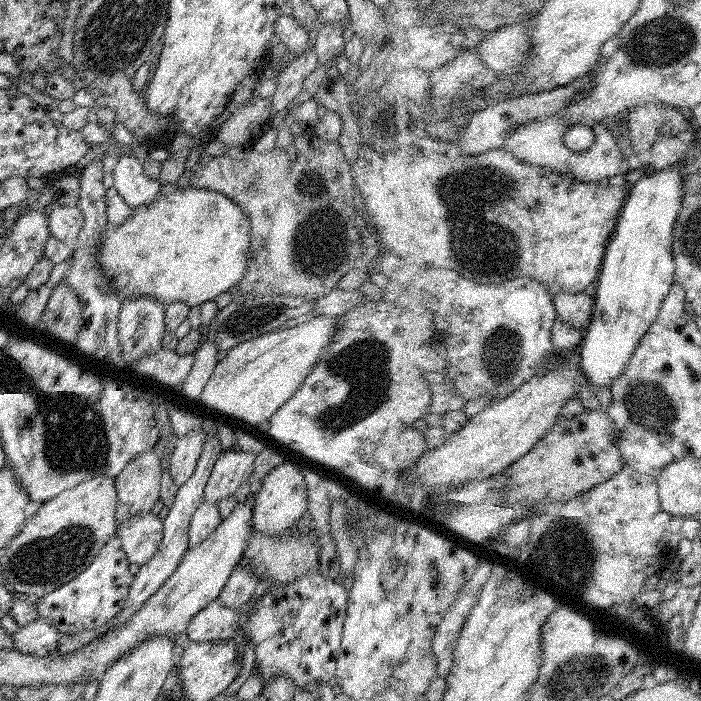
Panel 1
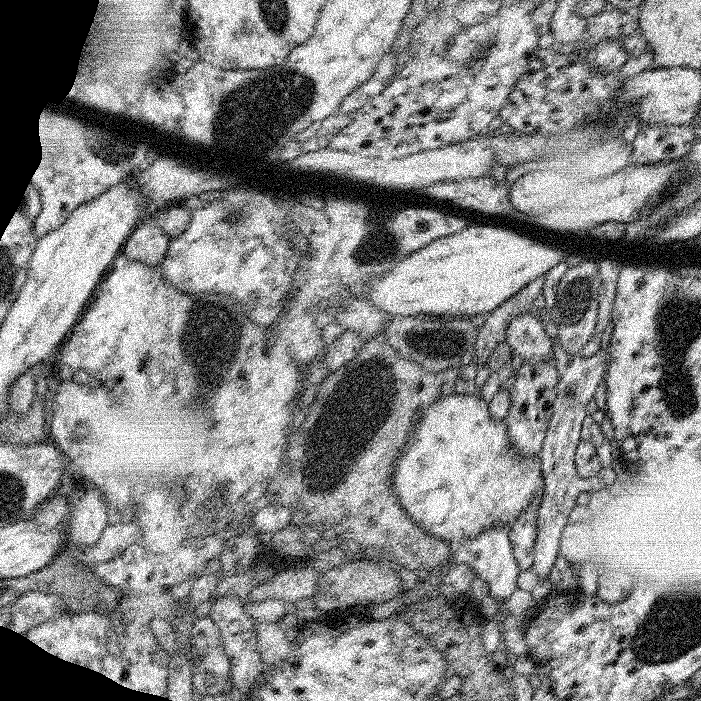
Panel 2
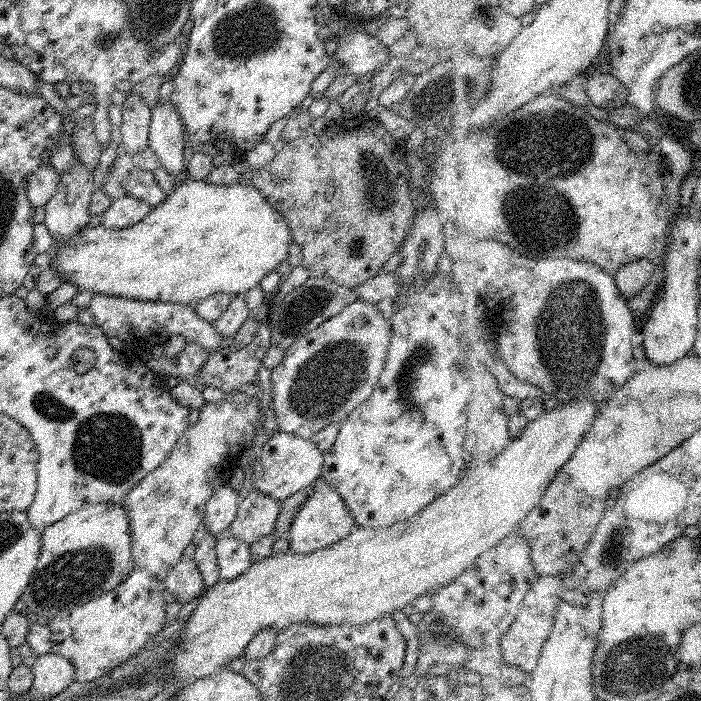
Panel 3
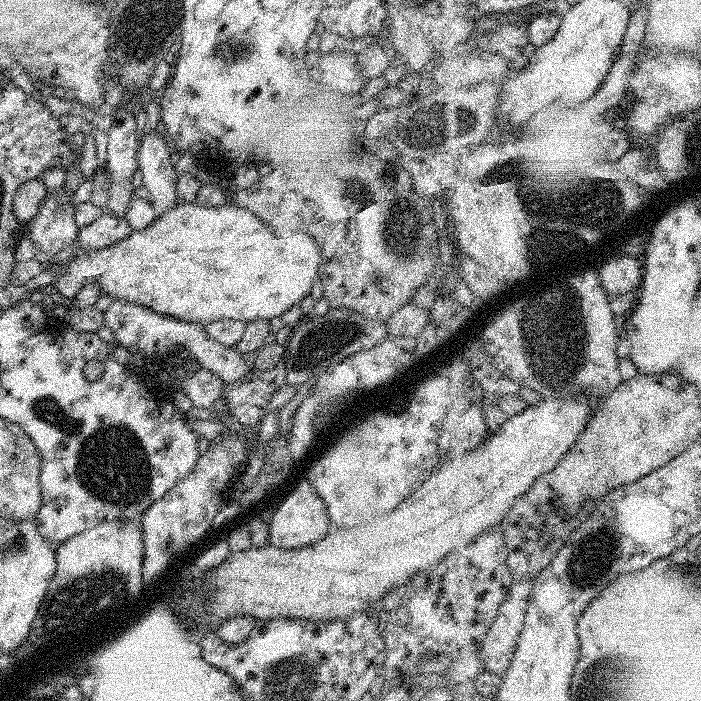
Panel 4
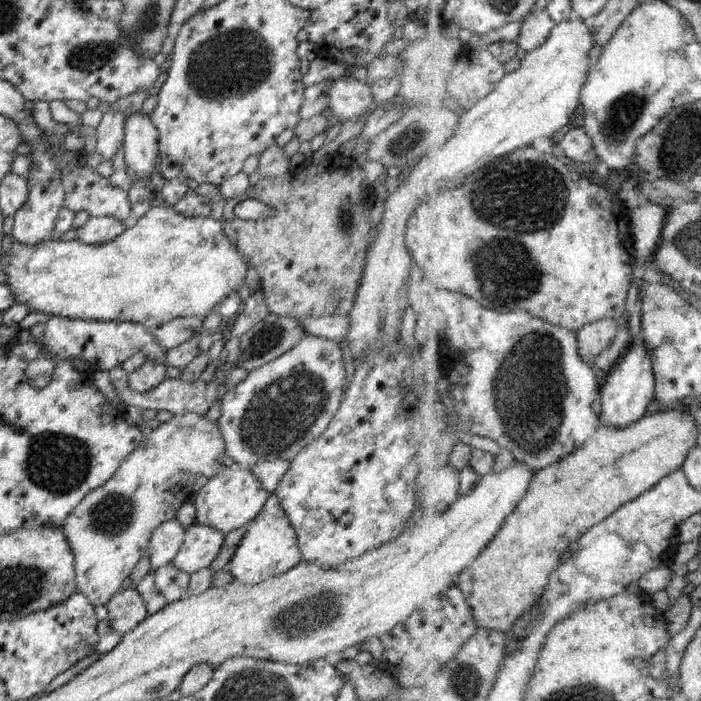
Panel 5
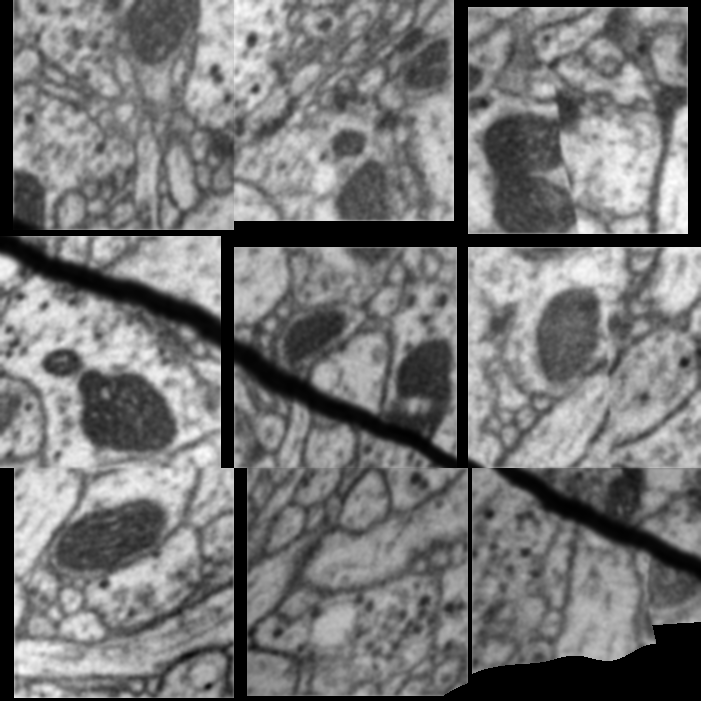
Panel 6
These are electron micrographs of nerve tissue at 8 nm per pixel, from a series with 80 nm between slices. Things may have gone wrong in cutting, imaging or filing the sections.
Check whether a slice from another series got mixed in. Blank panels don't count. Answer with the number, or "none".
none

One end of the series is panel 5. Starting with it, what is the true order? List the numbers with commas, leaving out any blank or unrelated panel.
5, 3, 4, 6, 1, 2

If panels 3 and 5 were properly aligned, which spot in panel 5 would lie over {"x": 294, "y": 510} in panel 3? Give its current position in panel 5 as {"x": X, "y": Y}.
{"x": 240, "y": 541}

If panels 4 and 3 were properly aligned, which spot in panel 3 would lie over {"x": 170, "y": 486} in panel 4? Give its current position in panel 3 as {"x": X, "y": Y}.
{"x": 162, "y": 466}

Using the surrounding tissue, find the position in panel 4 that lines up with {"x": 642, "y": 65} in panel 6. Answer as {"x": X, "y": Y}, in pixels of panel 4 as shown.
{"x": 649, "y": 153}

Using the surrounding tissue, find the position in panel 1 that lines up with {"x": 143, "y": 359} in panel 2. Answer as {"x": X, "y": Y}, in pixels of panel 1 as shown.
{"x": 537, "y": 214}

